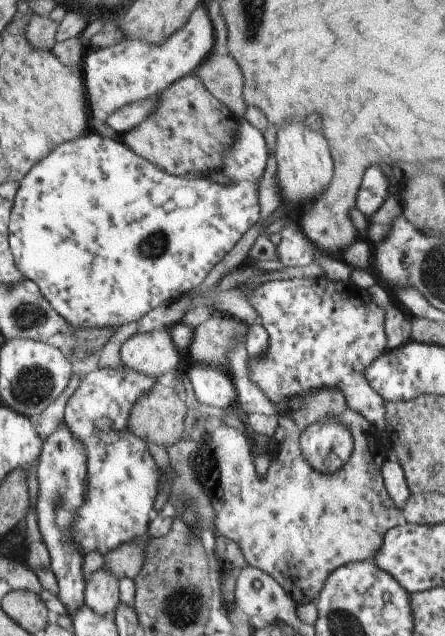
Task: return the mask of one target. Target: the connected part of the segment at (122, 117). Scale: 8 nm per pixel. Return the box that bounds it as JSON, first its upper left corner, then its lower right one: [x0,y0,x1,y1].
[104,96,156,135]

